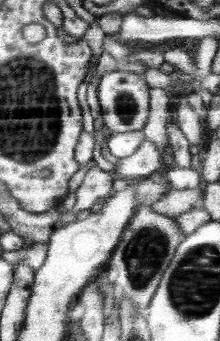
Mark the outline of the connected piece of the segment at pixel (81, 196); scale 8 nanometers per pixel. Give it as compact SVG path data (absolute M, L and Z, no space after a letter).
M94 166L85 177L85 182L77 191L77 202L74 210L80 211L92 209L100 199L105 199L115 193L115 175L113 171L104 171L102 167Z

